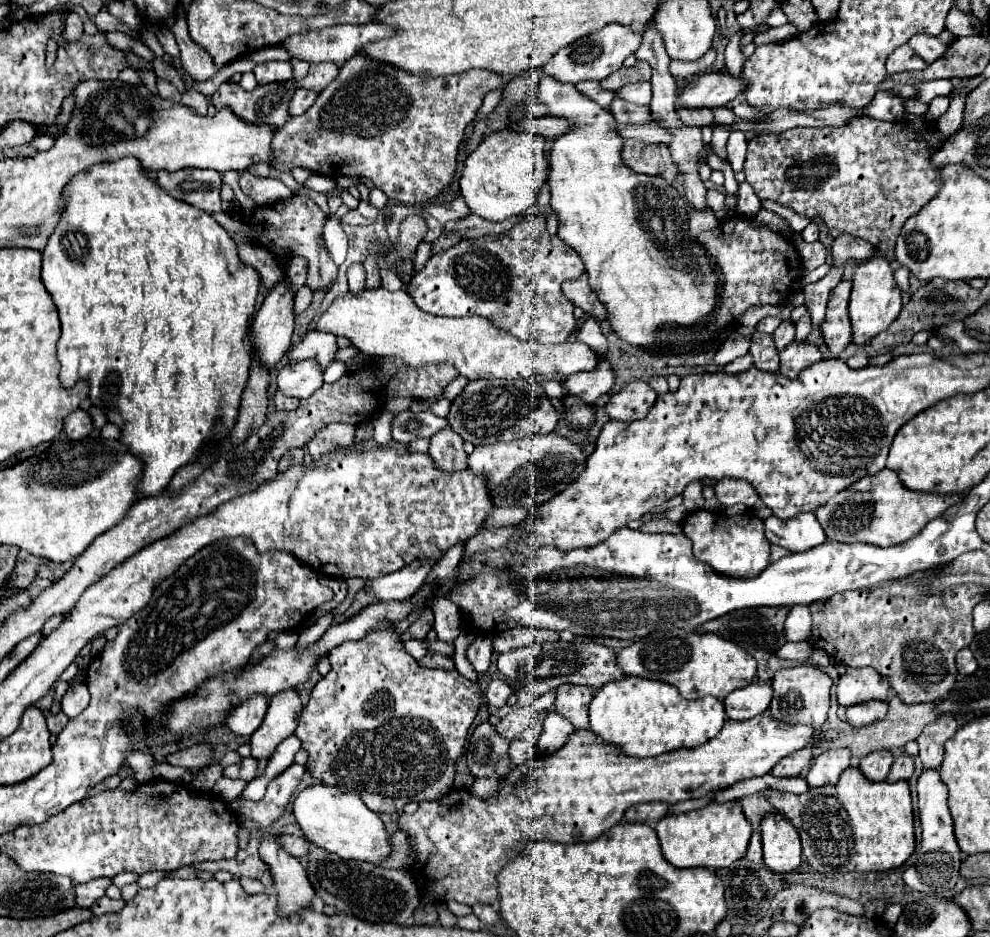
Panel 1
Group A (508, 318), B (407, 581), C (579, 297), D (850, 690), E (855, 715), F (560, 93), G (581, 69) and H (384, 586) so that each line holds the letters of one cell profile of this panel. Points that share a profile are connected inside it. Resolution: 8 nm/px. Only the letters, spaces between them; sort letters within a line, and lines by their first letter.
A
B H
C
D
E
F
G

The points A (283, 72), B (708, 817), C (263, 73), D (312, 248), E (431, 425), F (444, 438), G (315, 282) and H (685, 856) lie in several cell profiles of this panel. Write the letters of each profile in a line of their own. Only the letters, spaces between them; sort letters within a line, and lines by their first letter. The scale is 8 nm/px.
A C
B H
D G
E
F

